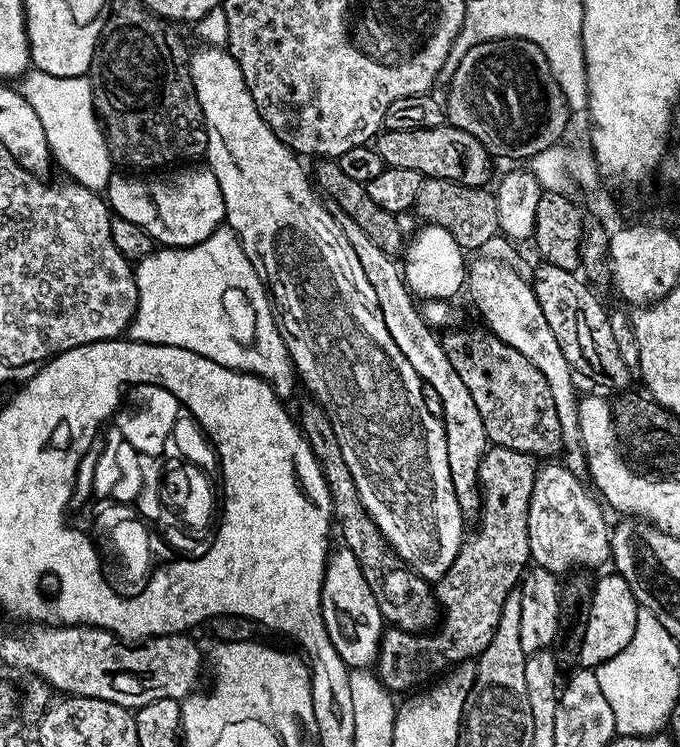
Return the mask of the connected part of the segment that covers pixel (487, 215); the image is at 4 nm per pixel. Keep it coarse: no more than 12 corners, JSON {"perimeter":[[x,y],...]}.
{"perimeter":[[426,178],[414,212],[480,250],[500,232],[487,187]]}

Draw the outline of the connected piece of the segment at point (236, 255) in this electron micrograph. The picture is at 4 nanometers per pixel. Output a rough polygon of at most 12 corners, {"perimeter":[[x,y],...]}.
{"perimeter":[[235,232],[135,265],[143,344],[287,398],[298,377]]}

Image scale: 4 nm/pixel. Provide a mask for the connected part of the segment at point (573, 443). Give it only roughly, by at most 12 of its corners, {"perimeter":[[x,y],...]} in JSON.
{"perimeter":[[502,261],[467,265],[487,331],[546,378],[562,464],[588,471],[574,373],[531,283]]}

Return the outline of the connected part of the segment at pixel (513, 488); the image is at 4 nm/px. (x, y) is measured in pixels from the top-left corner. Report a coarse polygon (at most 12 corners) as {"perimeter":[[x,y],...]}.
{"perimeter":[[492,446],[480,529],[435,581],[431,635],[381,635],[374,672],[407,693],[480,656],[531,561],[537,461]]}

